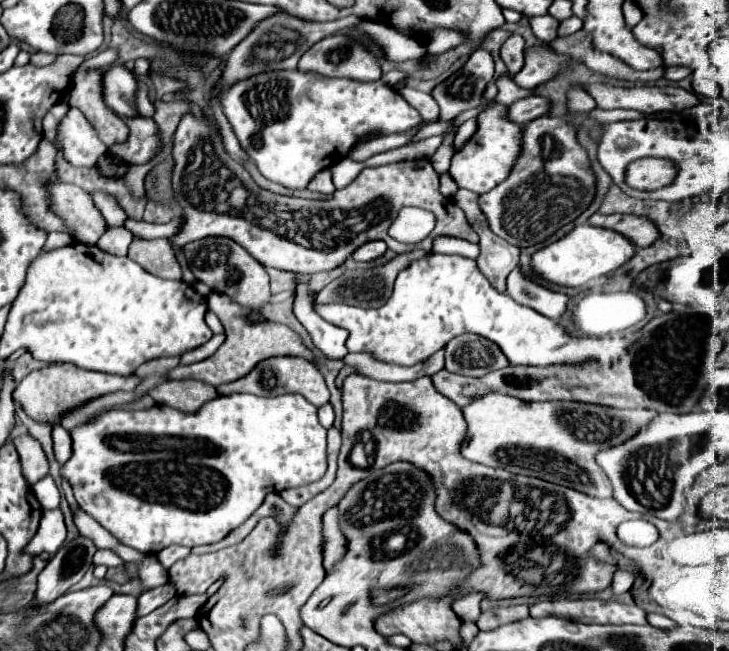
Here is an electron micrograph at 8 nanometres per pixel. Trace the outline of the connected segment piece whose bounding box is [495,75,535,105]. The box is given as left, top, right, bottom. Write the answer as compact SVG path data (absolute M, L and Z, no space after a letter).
M501 75L497 79L497 85L499 85L499 95L495 101L503 101L503 105L511 105L511 103L535 93L535 89L523 89L517 83L513 83L513 79L509 75Z

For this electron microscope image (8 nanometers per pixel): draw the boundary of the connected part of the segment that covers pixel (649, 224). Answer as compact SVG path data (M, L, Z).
M595 213L589 219L589 225L619 231L625 237L629 237L637 247L649 247L661 237L659 229L655 227L655 223L651 219L637 217L637 215L601 215L601 213Z

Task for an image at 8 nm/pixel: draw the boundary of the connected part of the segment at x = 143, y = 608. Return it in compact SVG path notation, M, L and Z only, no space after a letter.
M165 583L165 585L159 585L155 589L149 589L139 597L139 611L137 613L139 615L149 615L153 609L165 605L175 595L177 595L177 591L175 591L175 587L171 583Z

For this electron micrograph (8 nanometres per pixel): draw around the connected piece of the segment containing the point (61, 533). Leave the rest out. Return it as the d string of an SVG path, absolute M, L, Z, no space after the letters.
M59 509L43 511L39 529L33 535L33 539L29 541L29 545L25 545L23 551L27 555L41 555L41 553L53 555L65 541L65 535L67 535L67 529L63 523L63 513Z

